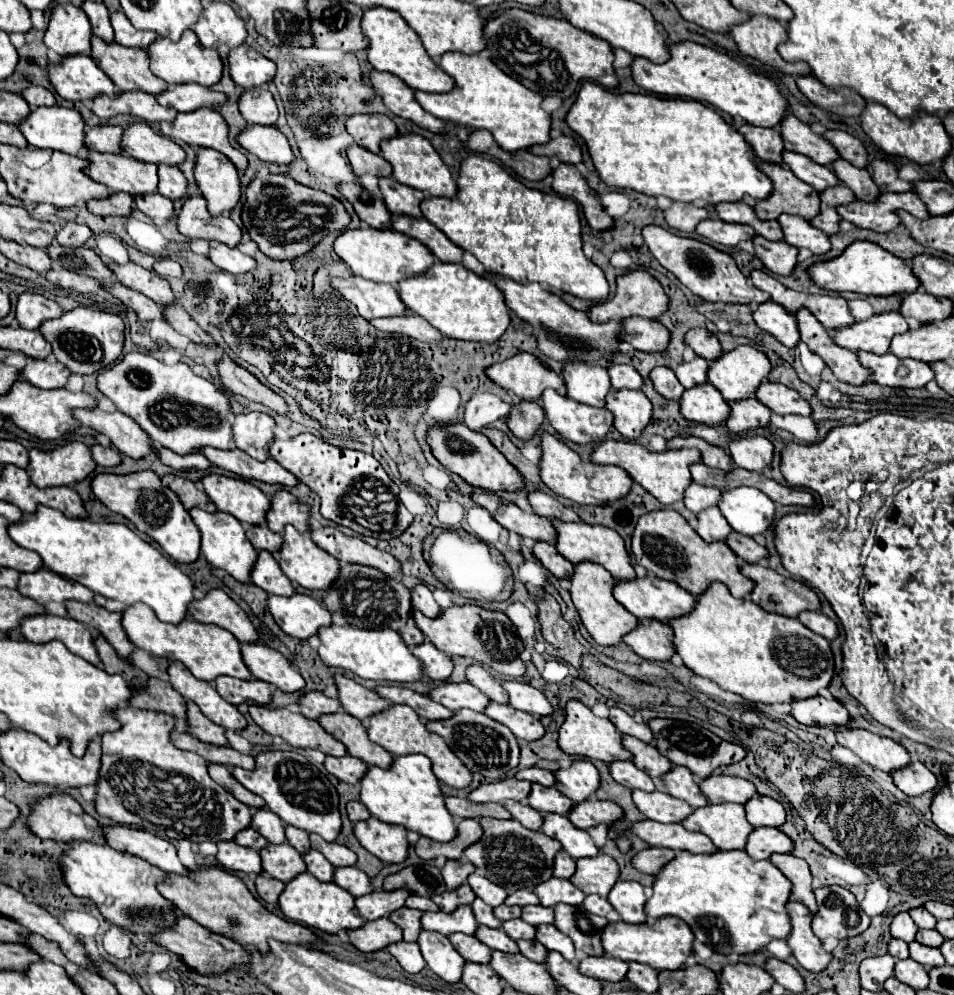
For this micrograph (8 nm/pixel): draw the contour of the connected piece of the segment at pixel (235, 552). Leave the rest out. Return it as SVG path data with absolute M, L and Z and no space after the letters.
M192 508L192 510L188 510L188 514L192 516L194 524L198 526L200 534L202 534L202 552L204 552L208 564L226 570L228 574L232 574L240 582L250 582L250 570L256 562L258 552L252 548L250 540L246 538L242 524L234 516L228 516L220 510L218 512L204 512L200 508Z

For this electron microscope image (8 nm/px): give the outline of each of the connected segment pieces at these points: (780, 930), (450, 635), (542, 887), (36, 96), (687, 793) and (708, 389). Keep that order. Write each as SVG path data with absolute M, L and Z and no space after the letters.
M678 850L676 856L664 864L654 876L652 896L644 904L648 920L658 920L662 916L682 918L696 940L710 946L720 954L750 954L768 944L768 938L786 938L790 934L790 918L784 910L790 894L790 880L786 880L770 860L752 860L744 850L718 850L712 854L692 854L688 850Z
M462 604L462 606L450 606L442 610L438 618L428 618L422 612L414 610L416 626L422 630L422 634L444 654L448 656L468 656L478 660L480 664L490 666L494 672L520 678L526 668L520 660L520 654L524 650L524 644L516 632L516 626L510 622L510 618L504 612L486 610L476 604Z
M552 876L552 880L536 884L532 892L540 898L542 906L556 906L558 902L578 906L578 904L582 904L582 900L586 896L576 886L572 886L570 880L560 880L556 876Z
M30 86L22 92L24 100L30 104L30 108L38 108L38 106L54 106L56 98L50 90L42 88L42 86Z
M672 764L672 768L662 776L662 784L670 796L676 796L676 798L688 802L692 808L708 804L700 792L700 788L698 788L694 776L684 766Z
M700 384L686 390L684 398L680 398L680 410L684 418L706 426L720 426L730 414L728 402L712 384Z

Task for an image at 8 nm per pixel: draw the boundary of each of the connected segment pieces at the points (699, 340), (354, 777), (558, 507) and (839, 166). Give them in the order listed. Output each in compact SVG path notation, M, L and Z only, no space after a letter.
M694 328L688 332L686 336L688 346L702 358L706 358L708 362L714 362L718 356L722 356L722 346L716 334L708 332L706 328Z
M326 756L324 760L324 768L334 774L338 780L342 782L348 782L348 784L358 784L360 782L360 776L364 776L366 772L366 764L360 760L360 758L354 758L354 756Z
M530 492L528 500L530 500L534 512L538 516L548 518L548 520L562 520L562 522L576 522L576 520L580 520L576 512L572 512L566 506L562 506L556 498L552 498L552 496L544 494L544 492Z
M838 158L830 164L832 172L838 176L838 180L848 186L856 198L860 200L872 200L872 196L876 196L876 192L880 192L876 188L876 184L870 178L870 172L866 168L856 168L850 162Z

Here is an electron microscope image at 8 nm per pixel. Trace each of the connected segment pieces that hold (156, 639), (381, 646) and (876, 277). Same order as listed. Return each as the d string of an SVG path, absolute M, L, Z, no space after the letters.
M140 602L128 606L122 612L122 626L124 626L124 632L128 634L128 640L136 648L142 648L142 650L150 652L152 656L164 656L168 660L180 660L200 680L212 682L220 674L244 678L244 680L252 678L244 660L242 660L240 642L220 626L200 624L200 622L190 620L190 618L184 618L180 624L166 624L166 622L156 620L154 612L146 604L140 604Z
M330 624L318 630L320 648L318 654L324 664L336 666L348 672L354 672L360 678L372 680L388 680L388 682L414 682L422 676L422 664L412 656L408 646L400 640L398 632L394 630L362 630L352 628L348 624L336 626Z
M868 240L852 242L840 256L826 260L826 262L816 262L806 272L810 280L824 290L832 290L832 292L850 290L850 292L858 292L864 296L890 296L890 294L914 292L920 284L916 276L912 276L912 268L906 260L896 258L888 250Z

